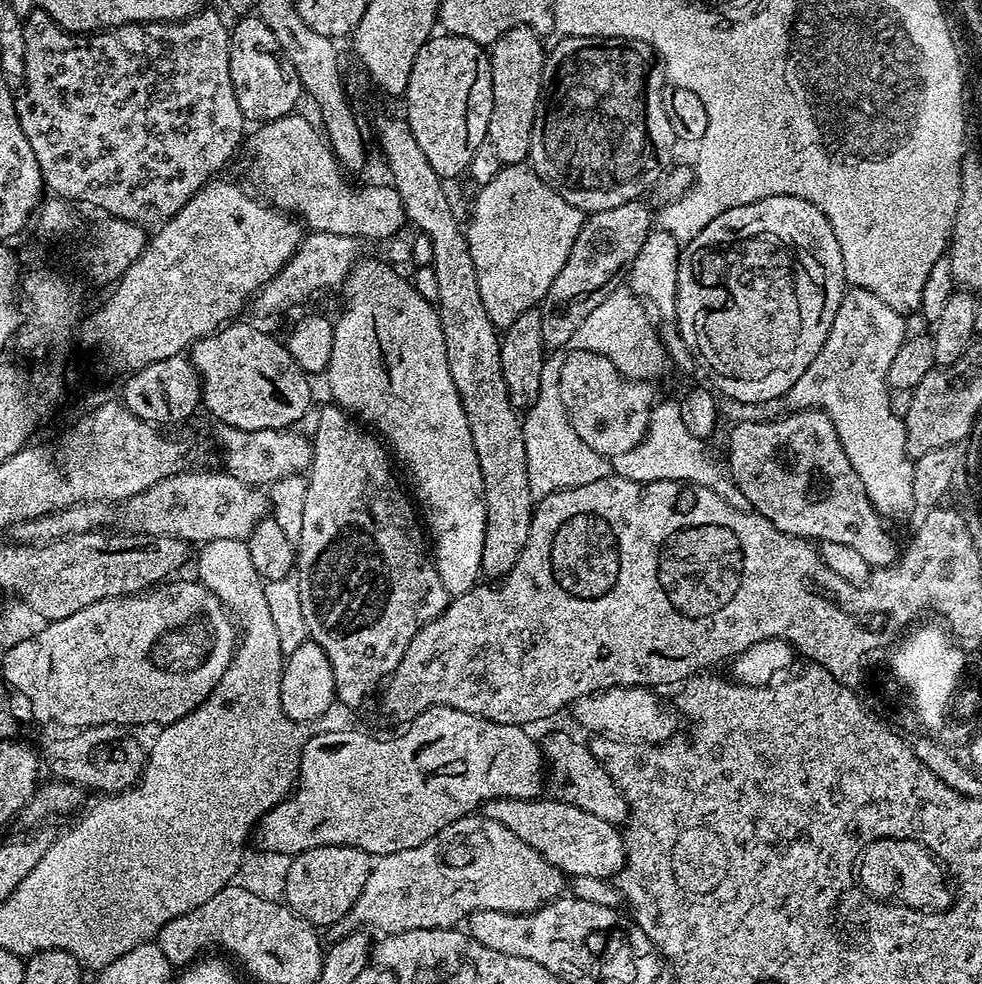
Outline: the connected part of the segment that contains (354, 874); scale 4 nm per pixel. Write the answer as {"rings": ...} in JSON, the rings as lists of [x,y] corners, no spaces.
{"rings":[[[345,844],[318,846],[292,857],[290,868],[285,875],[283,899],[292,911],[314,926],[327,926],[338,922],[358,902],[358,894],[370,878],[374,860],[361,848]]]}

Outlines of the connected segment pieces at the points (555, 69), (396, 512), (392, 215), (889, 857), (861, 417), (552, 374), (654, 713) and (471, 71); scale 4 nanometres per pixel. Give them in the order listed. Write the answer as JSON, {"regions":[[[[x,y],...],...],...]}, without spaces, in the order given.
{"regions":[[[[566,36],[557,41],[553,48],[551,45],[550,51],[544,57],[540,101],[532,127],[532,145],[528,151],[530,166],[536,171],[538,178],[545,180],[559,196],[566,198],[570,206],[579,208],[585,214],[614,210],[616,206],[622,206],[623,203],[639,201],[644,196],[643,192],[647,188],[649,191],[673,163],[672,147],[677,147],[678,144],[674,130],[670,126],[670,118],[666,118],[664,109],[666,73],[660,57],[651,46],[641,40],[614,40],[607,36]]],[[[328,402],[328,405],[316,416],[316,436],[314,435],[311,441],[312,467],[306,476],[308,482],[306,510],[302,510],[302,534],[298,541],[294,575],[298,582],[302,614],[306,617],[306,626],[310,630],[311,639],[321,644],[326,658],[330,658],[339,703],[360,704],[376,687],[377,691],[387,681],[388,677],[396,671],[394,662],[390,662],[384,656],[384,652],[388,652],[388,648],[408,648],[414,634],[418,634],[418,630],[422,630],[422,626],[426,626],[434,618],[438,618],[438,614],[442,614],[442,610],[446,610],[450,597],[442,578],[438,578],[438,570],[433,557],[430,555],[430,544],[426,539],[425,529],[418,519],[417,509],[414,507],[405,485],[403,488],[396,481],[396,472],[392,469],[393,457],[390,455],[389,449],[382,443],[381,437],[375,431],[357,423],[339,404]]],[[[292,113],[280,119],[267,121],[253,135],[249,135],[246,142],[252,158],[252,164],[260,178],[265,192],[270,195],[269,203],[281,211],[298,217],[311,231],[346,234],[357,238],[374,238],[374,240],[388,239],[399,235],[408,219],[402,206],[401,196],[395,187],[384,182],[366,188],[350,184],[328,147],[323,135],[299,113]]],[[[876,840],[864,849],[858,861],[858,883],[868,895],[891,898],[893,901],[925,910],[943,910],[951,905],[952,892],[944,876],[946,874],[940,862],[917,840]]],[[[849,287],[838,306],[838,314],[834,314],[830,334],[826,342],[822,342],[822,350],[818,350],[814,362],[806,366],[806,374],[802,374],[802,378],[798,378],[798,382],[794,382],[794,386],[790,386],[788,393],[782,397],[785,409],[793,412],[825,412],[834,424],[834,430],[842,442],[842,450],[846,450],[846,458],[850,458],[850,466],[856,471],[858,478],[862,478],[862,486],[870,502],[884,518],[904,516],[916,508],[912,469],[914,460],[908,454],[906,430],[901,413],[892,409],[893,393],[888,386],[890,362],[905,339],[904,319],[901,313],[882,302],[878,294],[865,288]]],[[[545,355],[542,378],[538,382],[538,398],[534,398],[534,402],[522,416],[526,470],[530,478],[530,490],[536,498],[549,496],[551,492],[563,488],[598,482],[598,478],[606,478],[613,471],[611,459],[598,454],[598,450],[590,450],[590,446],[586,446],[586,442],[582,442],[578,434],[574,434],[574,426],[570,426],[570,418],[566,418],[566,406],[562,406],[562,390],[558,390],[563,361],[563,355]]],[[[616,687],[577,700],[572,706],[575,720],[594,734],[610,735],[639,743],[664,743],[677,731],[677,713],[653,693],[653,689]]],[[[433,35],[414,58],[402,103],[414,142],[422,146],[426,162],[434,166],[434,174],[441,178],[463,177],[470,158],[488,138],[492,109],[488,52],[465,36]]]]}

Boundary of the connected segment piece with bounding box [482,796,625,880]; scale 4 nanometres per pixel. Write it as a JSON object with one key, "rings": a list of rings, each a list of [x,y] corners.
{"rings":[[[498,798],[483,805],[482,815],[514,830],[522,842],[526,842],[546,862],[564,873],[565,877],[585,876],[588,880],[604,880],[615,877],[624,868],[624,838],[621,829],[578,806],[570,806],[555,798],[519,800]]]}

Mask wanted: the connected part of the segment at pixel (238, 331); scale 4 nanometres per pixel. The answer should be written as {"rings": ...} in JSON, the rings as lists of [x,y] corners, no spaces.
{"rings":[[[229,322],[224,327],[197,340],[190,349],[190,361],[200,374],[202,404],[213,416],[213,421],[229,424],[238,430],[262,430],[263,428],[291,429],[308,412],[312,404],[312,384],[309,373],[268,332],[252,324]]]}

